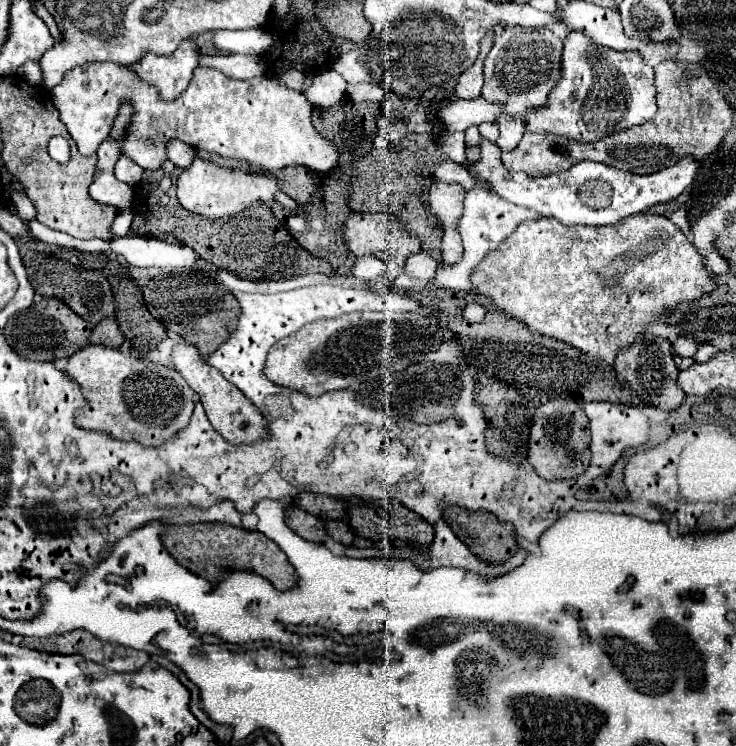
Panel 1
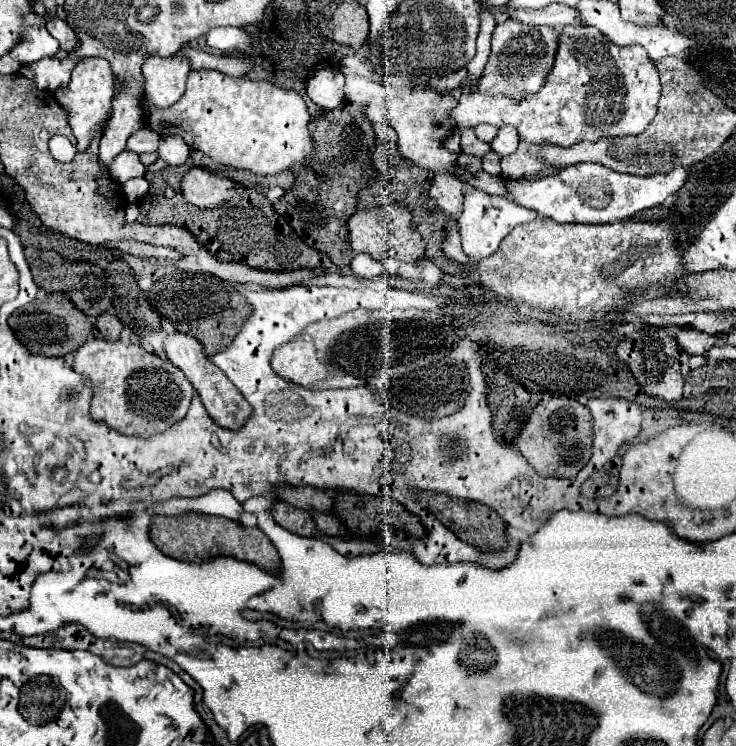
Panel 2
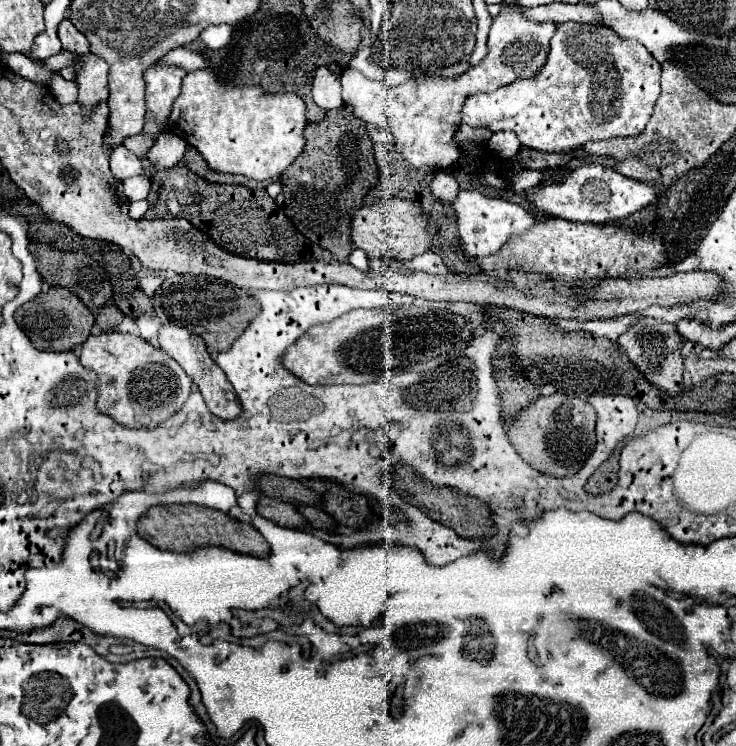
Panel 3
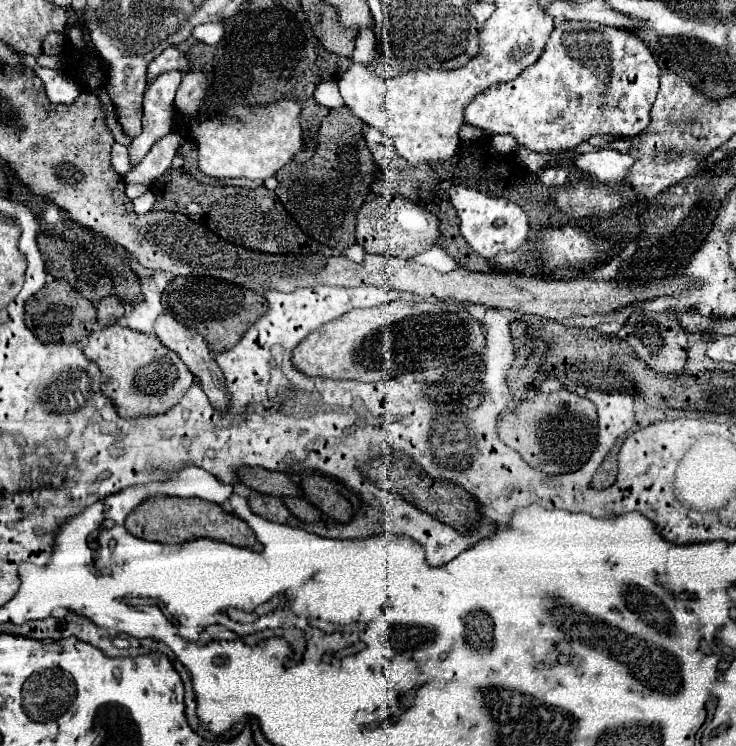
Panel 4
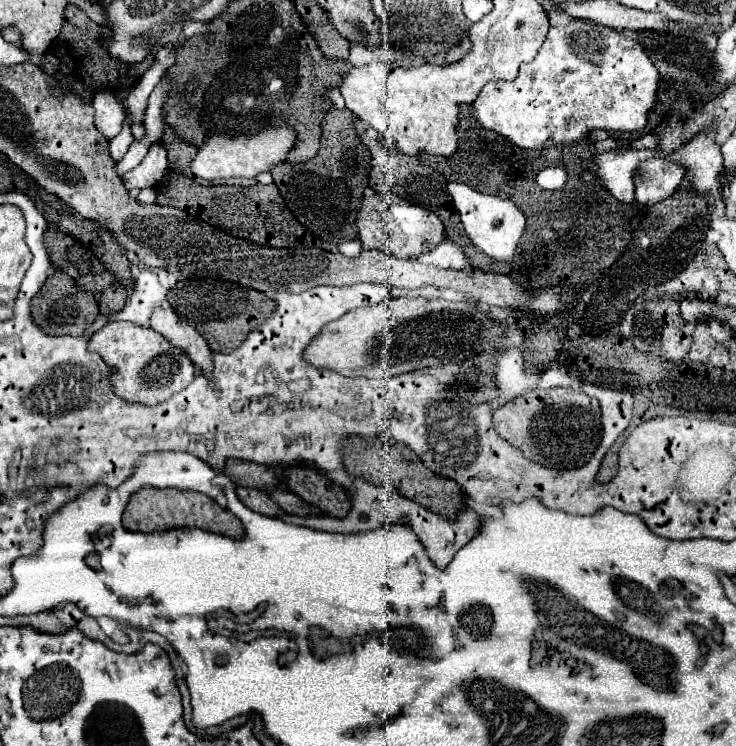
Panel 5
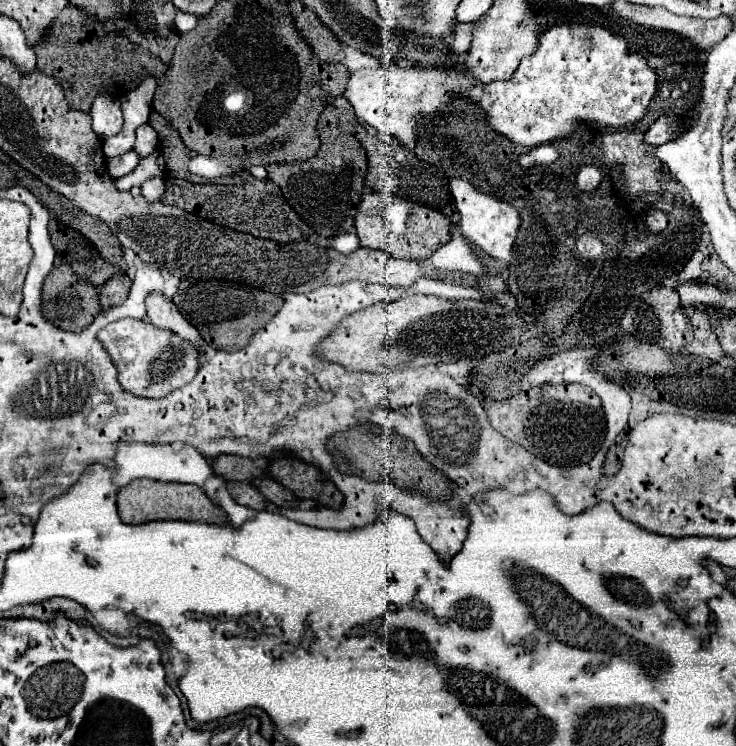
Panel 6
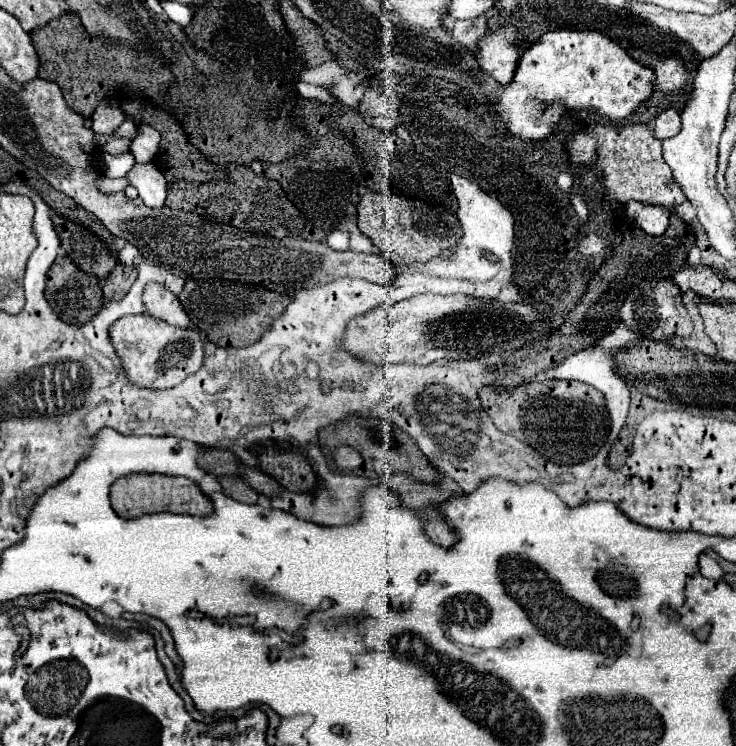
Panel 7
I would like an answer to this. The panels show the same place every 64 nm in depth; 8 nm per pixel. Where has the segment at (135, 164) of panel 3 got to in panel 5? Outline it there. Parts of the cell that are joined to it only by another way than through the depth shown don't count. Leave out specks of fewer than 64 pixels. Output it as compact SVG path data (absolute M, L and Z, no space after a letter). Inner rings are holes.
M124 124L122 132L120 132L116 138L110 140L110 156L114 158L114 162L120 162L122 156L126 154L126 150L128 150L128 146L132 144L134 138L132 138L130 134L132 134L132 132L130 132L130 126Z

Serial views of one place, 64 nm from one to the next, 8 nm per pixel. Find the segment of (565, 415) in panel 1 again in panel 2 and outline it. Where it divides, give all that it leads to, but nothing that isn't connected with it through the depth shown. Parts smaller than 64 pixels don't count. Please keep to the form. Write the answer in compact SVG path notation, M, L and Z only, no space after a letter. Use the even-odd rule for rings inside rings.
M554 396L550 400L542 400L524 424L516 446L540 476L574 478L590 460L592 414L586 406L572 398Z

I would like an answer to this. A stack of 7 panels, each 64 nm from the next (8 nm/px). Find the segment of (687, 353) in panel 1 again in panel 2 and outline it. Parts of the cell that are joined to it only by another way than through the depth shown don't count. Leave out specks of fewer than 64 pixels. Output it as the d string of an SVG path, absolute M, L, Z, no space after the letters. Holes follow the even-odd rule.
M684 328L678 332L676 342L680 344L682 352L704 354L708 348L718 344L718 336L710 336L710 334L702 334L698 330L692 330L692 328Z

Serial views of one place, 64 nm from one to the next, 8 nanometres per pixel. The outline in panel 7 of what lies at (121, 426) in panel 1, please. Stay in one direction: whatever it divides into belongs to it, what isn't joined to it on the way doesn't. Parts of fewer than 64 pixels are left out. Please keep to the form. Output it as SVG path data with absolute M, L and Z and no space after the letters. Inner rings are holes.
M148 314L124 316L110 326L108 334L112 346L116 348L116 354L122 360L126 376L138 388L150 388L150 390L172 388L180 384L186 376L194 374L204 362L206 340L202 340L202 334L198 330L180 330Z

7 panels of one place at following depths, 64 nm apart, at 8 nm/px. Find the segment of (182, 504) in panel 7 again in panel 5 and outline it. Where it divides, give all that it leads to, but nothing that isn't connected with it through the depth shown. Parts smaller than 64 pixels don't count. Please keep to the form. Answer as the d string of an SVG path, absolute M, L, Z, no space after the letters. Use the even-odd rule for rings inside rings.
M142 488L132 496L122 524L128 530L138 532L166 532L168 528L200 528L206 532L216 532L234 540L244 538L244 528L240 520L230 512L220 508L212 498L198 492L178 492L178 490L158 490L158 488Z

